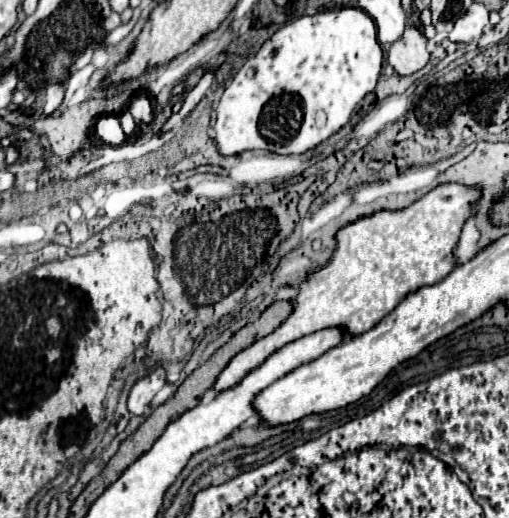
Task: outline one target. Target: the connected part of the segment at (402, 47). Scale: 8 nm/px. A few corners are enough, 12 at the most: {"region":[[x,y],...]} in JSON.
{"region":[[409,24],[387,60],[401,76],[429,62],[427,36]]}

